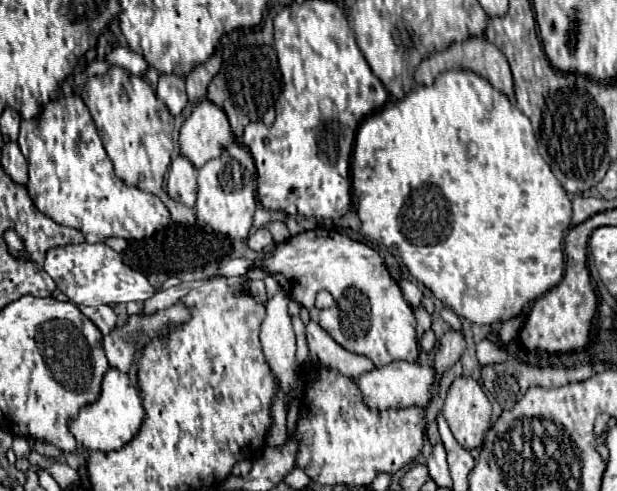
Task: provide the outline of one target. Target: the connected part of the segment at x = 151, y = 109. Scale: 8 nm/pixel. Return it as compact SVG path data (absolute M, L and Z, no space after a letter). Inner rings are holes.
M113 66L105 76L93 76L87 84L89 98L83 98L83 102L91 112L103 146L113 162L115 174L127 186L155 194L159 188L163 188L163 178L173 152L173 116L169 114L167 106L155 96L143 78L129 74L125 68L121 70ZM121 84L129 94L127 102L119 100Z

